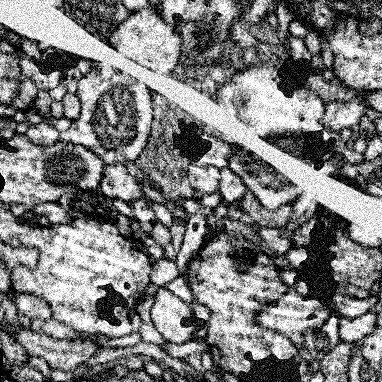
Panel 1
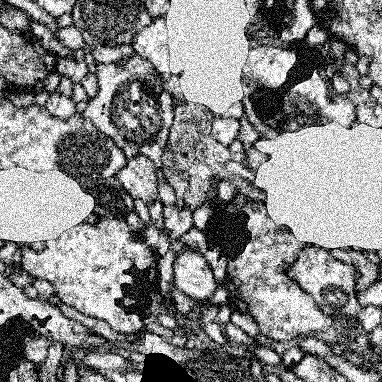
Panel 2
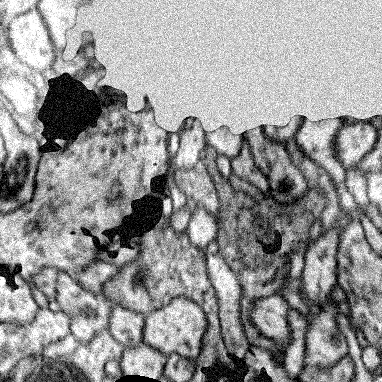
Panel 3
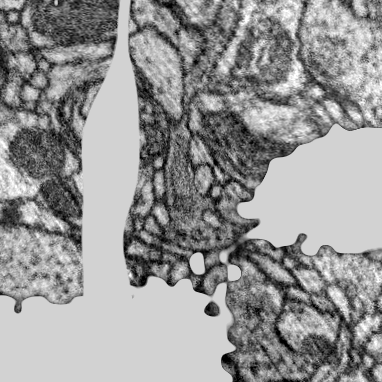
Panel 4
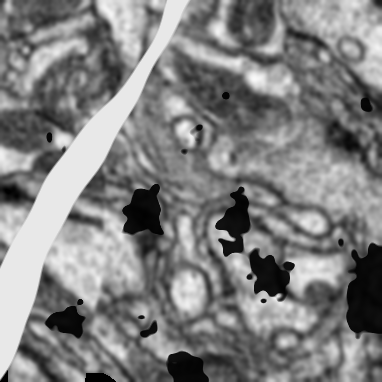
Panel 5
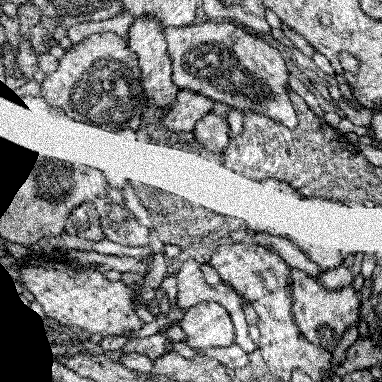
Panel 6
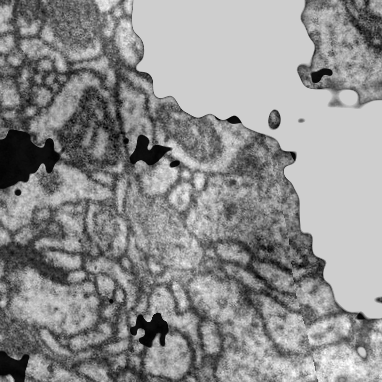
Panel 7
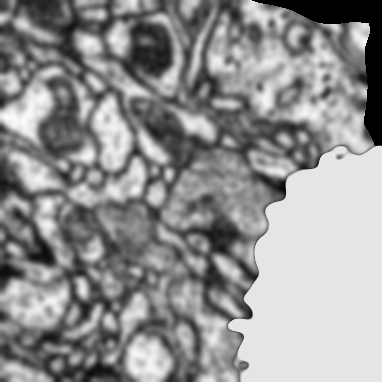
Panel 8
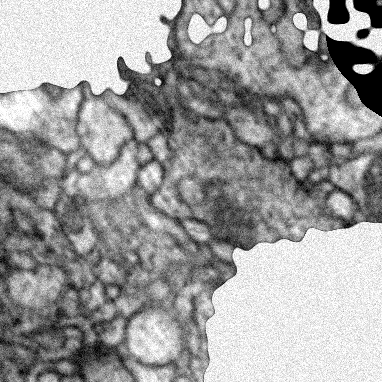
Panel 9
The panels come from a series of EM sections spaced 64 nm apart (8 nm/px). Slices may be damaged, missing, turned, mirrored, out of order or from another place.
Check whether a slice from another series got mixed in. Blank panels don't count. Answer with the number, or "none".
3

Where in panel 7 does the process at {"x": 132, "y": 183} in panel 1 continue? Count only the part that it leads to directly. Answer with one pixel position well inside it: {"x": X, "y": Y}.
{"x": 106, "y": 226}

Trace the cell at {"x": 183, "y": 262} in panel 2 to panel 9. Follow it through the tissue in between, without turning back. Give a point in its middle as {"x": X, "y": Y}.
{"x": 153, "y": 336}

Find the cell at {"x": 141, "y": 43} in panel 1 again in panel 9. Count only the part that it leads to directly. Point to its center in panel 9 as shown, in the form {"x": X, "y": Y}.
{"x": 103, "y": 132}

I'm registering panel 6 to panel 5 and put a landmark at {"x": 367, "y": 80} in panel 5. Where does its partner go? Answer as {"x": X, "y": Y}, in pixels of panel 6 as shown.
{"x": 361, "y": 88}

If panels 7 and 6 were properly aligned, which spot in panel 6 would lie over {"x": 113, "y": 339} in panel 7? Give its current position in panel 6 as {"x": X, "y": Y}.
{"x": 146, "y": 326}

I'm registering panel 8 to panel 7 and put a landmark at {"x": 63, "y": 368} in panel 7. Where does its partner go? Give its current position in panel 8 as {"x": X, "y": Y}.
{"x": 40, "y": 371}

